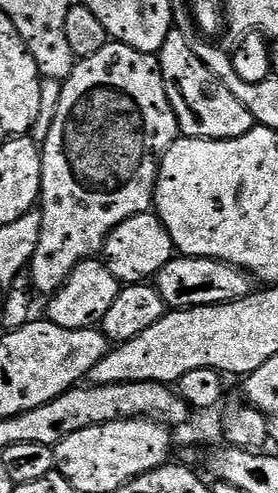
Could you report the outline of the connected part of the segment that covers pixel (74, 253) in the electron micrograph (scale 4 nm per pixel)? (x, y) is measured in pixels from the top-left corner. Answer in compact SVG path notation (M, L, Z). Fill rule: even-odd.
M110 41L99 53L77 61L71 77L61 84L55 122L41 147L39 210L43 229L39 233L39 249L35 249L35 257L27 268L32 286L38 292L52 296L80 263L104 252L107 237L117 226L131 217L146 214L153 207L161 159L178 138L177 118L167 101L156 54Z

